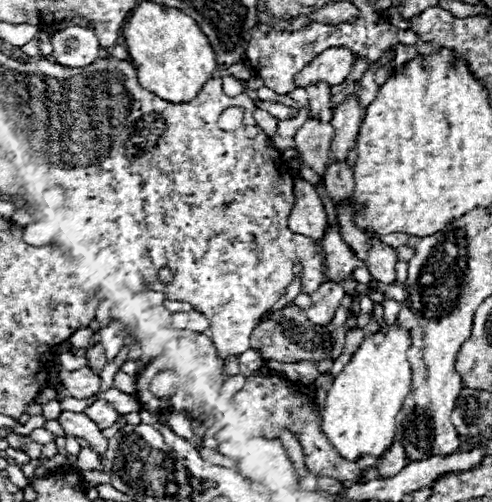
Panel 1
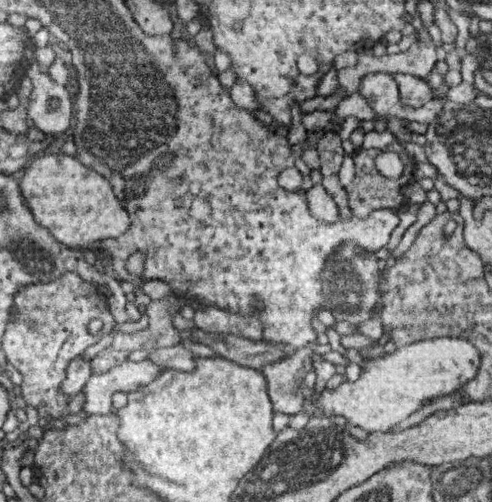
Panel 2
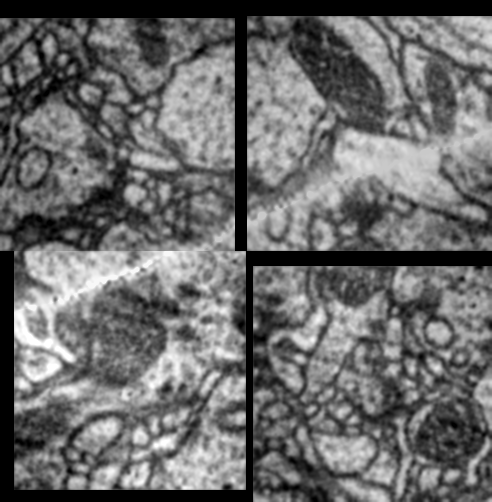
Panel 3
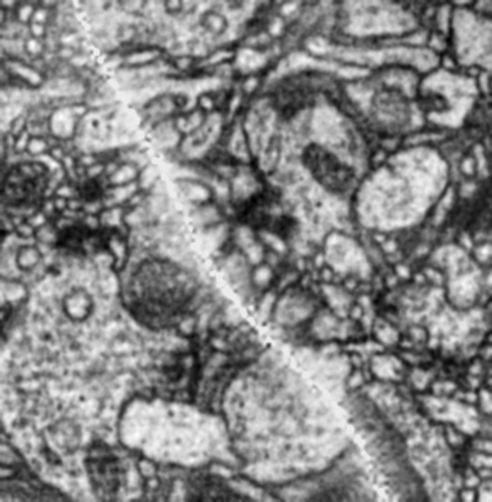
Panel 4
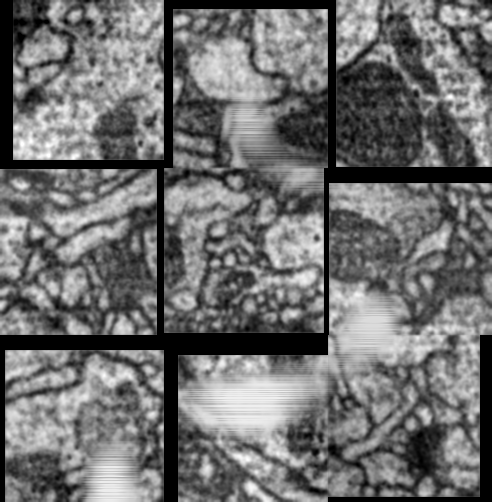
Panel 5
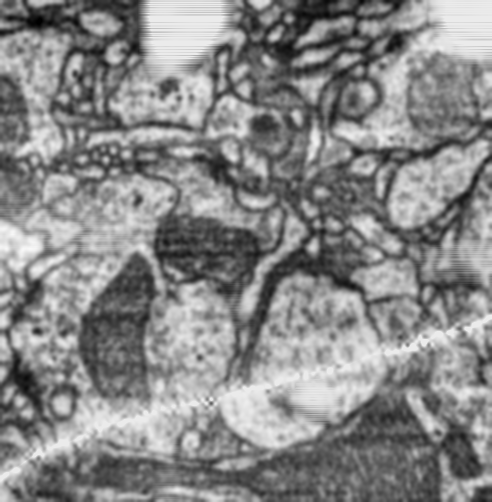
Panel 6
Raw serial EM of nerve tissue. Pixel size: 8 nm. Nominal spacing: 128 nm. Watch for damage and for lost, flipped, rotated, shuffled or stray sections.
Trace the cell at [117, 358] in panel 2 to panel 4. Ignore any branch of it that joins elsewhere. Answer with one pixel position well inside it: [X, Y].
[420, 378]

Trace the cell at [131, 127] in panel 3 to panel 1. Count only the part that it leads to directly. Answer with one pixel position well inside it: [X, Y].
[338, 179]

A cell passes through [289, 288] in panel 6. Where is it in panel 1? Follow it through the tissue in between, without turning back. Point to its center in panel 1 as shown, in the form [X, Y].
[431, 147]

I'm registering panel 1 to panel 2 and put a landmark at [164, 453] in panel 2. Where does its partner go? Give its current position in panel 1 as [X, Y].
[426, 130]

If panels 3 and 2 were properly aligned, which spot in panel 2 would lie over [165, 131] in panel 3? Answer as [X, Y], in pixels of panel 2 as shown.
[142, 374]

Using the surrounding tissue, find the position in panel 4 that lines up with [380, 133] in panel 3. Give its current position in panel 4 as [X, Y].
[163, 455]

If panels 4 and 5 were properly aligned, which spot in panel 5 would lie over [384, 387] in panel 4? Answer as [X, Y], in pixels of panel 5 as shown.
[420, 27]

